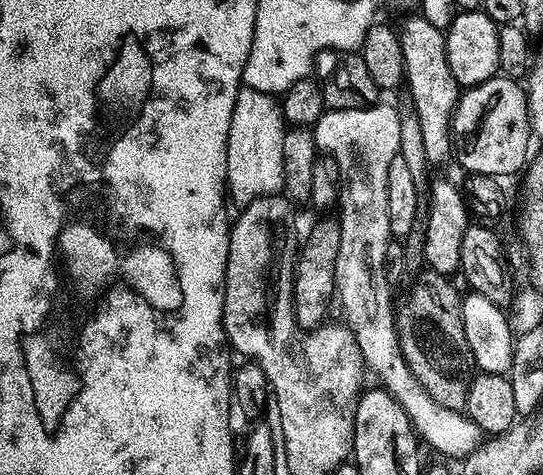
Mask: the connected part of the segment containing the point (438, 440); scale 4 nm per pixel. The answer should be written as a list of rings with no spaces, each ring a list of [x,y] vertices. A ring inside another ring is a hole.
[[[376,103],[367,109],[354,109],[353,111],[341,111],[340,109],[327,109],[313,126],[315,134],[315,148],[320,154],[332,157],[339,168],[338,200],[339,220],[337,226],[340,229],[340,251],[335,263],[335,292],[337,305],[343,312],[342,320],[348,331],[355,336],[357,347],[363,356],[363,364],[368,370],[375,372],[375,377],[380,386],[394,395],[397,403],[409,415],[411,427],[424,442],[427,441],[439,453],[447,457],[459,457],[465,459],[476,449],[481,441],[481,431],[477,423],[473,423],[466,412],[458,409],[450,409],[437,399],[433,399],[421,387],[421,383],[413,375],[413,371],[407,365],[403,352],[399,346],[399,336],[395,330],[395,305],[391,301],[392,286],[385,279],[385,263],[387,262],[387,245],[391,240],[389,231],[389,163],[399,155],[401,143],[401,113],[398,113],[391,105]]]

